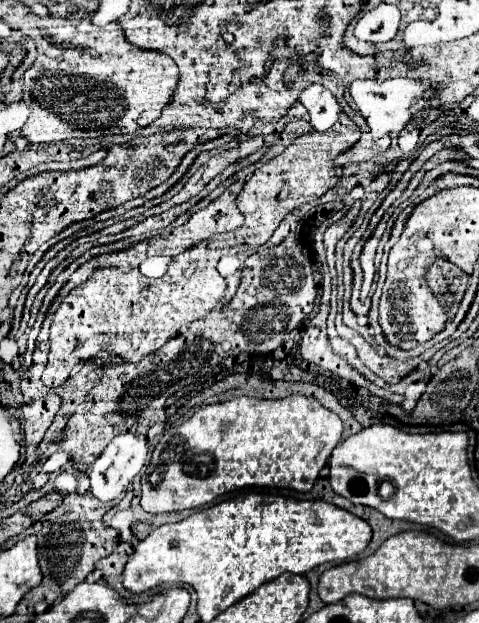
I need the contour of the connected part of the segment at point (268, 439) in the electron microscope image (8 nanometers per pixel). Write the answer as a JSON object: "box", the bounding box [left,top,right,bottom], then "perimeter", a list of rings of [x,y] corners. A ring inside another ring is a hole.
{"box":[140,394,342,514],"perimeter":[[[294,394],[294,396],[288,396],[288,398],[282,398],[282,400],[260,400],[260,398],[248,398],[248,396],[240,396],[240,398],[232,398],[228,402],[220,402],[220,404],[210,404],[210,406],[202,406],[194,412],[194,416],[180,424],[178,428],[170,428],[164,432],[162,440],[158,442],[158,446],[154,448],[154,454],[152,454],[152,460],[142,476],[142,498],[140,498],[140,504],[146,512],[150,514],[162,514],[162,512],[182,512],[182,510],[194,510],[194,508],[200,508],[200,506],[206,506],[210,502],[214,502],[218,496],[226,494],[226,492],[232,492],[236,488],[246,488],[246,486],[268,486],[268,488],[292,488],[292,490],[298,490],[298,492],[310,492],[316,478],[318,478],[318,472],[326,466],[326,460],[330,458],[330,452],[334,450],[334,446],[340,442],[342,438],[342,420],[326,410],[316,398],[308,398],[308,396],[300,396],[300,394]]]}

